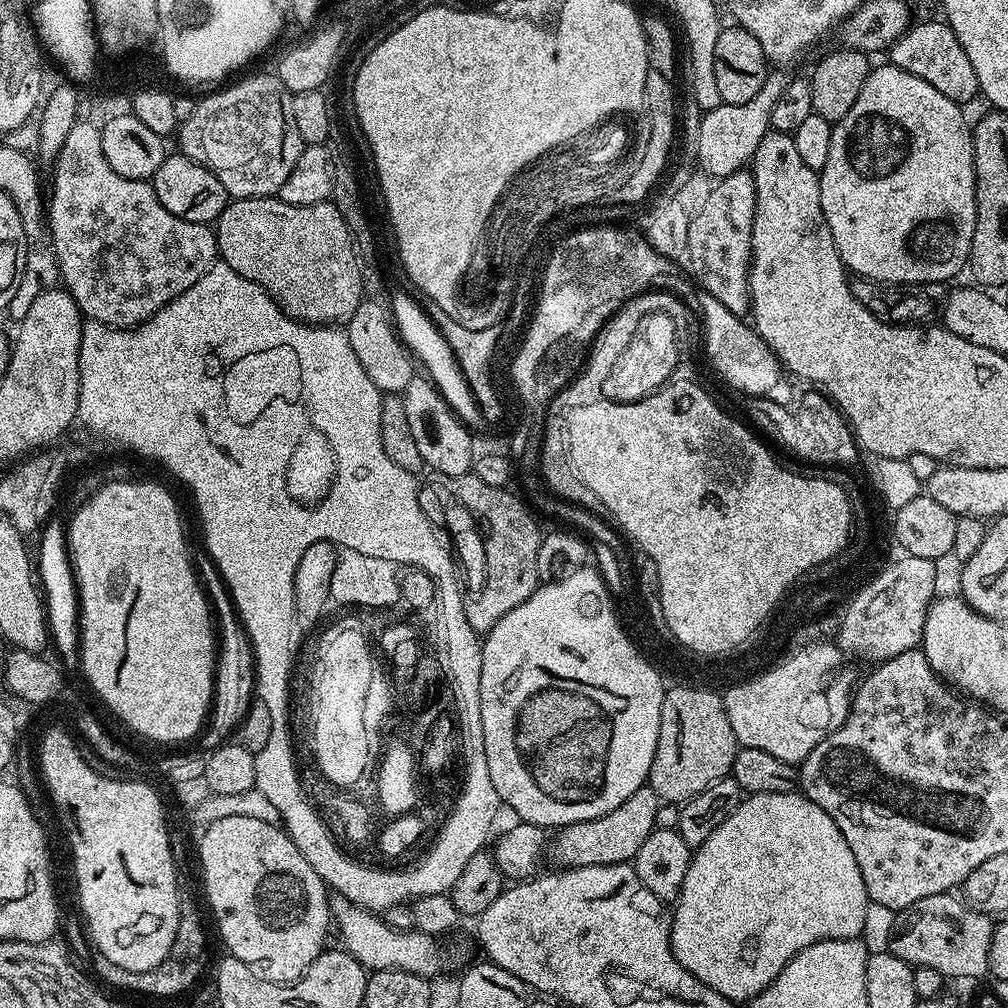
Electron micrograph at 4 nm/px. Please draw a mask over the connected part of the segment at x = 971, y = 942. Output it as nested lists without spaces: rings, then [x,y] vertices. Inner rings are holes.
[[[943,892],[942,894],[930,894],[930,898],[922,898],[914,902],[908,908],[903,909],[900,921],[896,924],[896,933],[892,936],[890,950],[898,958],[916,968],[929,968],[938,970],[945,978],[952,976],[985,976],[989,975],[988,959],[990,958],[990,938],[994,920],[987,912],[975,912],[968,907],[963,899],[955,895]]]

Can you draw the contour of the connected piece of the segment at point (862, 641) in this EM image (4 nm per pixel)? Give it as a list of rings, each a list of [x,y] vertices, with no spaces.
[[[907,554],[901,555],[901,560],[893,564],[885,563],[870,580],[863,585],[864,588],[848,604],[848,609],[840,616],[840,635],[838,644],[845,653],[857,656],[860,660],[883,662],[902,654],[906,650],[917,647],[924,639],[926,614],[932,605],[936,592],[937,561],[918,558]]]

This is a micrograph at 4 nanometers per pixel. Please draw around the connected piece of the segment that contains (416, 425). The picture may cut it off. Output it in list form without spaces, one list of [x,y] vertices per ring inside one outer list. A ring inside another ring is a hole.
[[[424,374],[413,375],[410,386],[404,388],[402,395],[406,419],[410,421],[410,431],[414,433],[414,442],[418,445],[425,465],[429,469],[433,468],[440,476],[469,475],[474,468],[473,433],[452,412],[433,380]]]

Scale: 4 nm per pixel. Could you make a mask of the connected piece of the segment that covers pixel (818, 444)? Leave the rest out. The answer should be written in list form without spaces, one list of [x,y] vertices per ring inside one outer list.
[[[816,390],[808,391],[812,392],[806,393],[801,398],[800,409],[792,410],[789,416],[784,416],[784,412],[780,412],[783,403],[780,403],[777,408],[772,408],[772,412],[768,412],[768,416],[772,416],[776,424],[780,424],[780,432],[784,432],[784,438],[779,443],[785,449],[789,448],[794,455],[801,456],[812,464],[854,463],[858,445],[844,415],[827,396]]]

